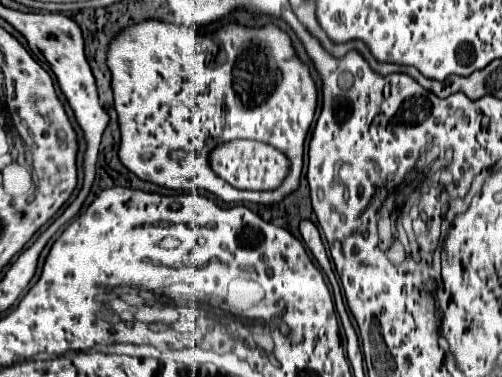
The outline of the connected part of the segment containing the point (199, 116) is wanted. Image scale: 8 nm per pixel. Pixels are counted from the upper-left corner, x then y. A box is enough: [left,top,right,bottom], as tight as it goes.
[108,20,316,204]

